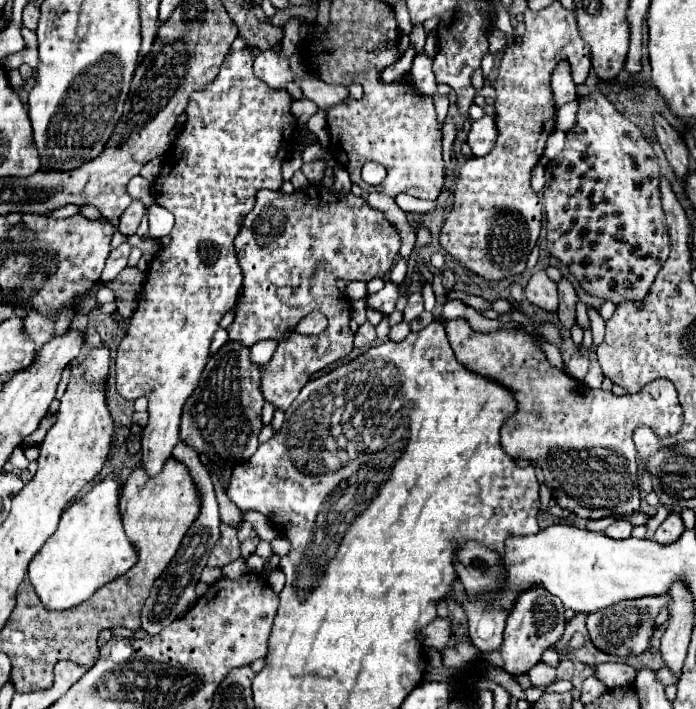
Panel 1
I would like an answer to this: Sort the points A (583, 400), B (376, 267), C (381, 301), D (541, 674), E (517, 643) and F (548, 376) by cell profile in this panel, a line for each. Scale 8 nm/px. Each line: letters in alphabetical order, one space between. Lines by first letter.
A F
B
C
D
E

